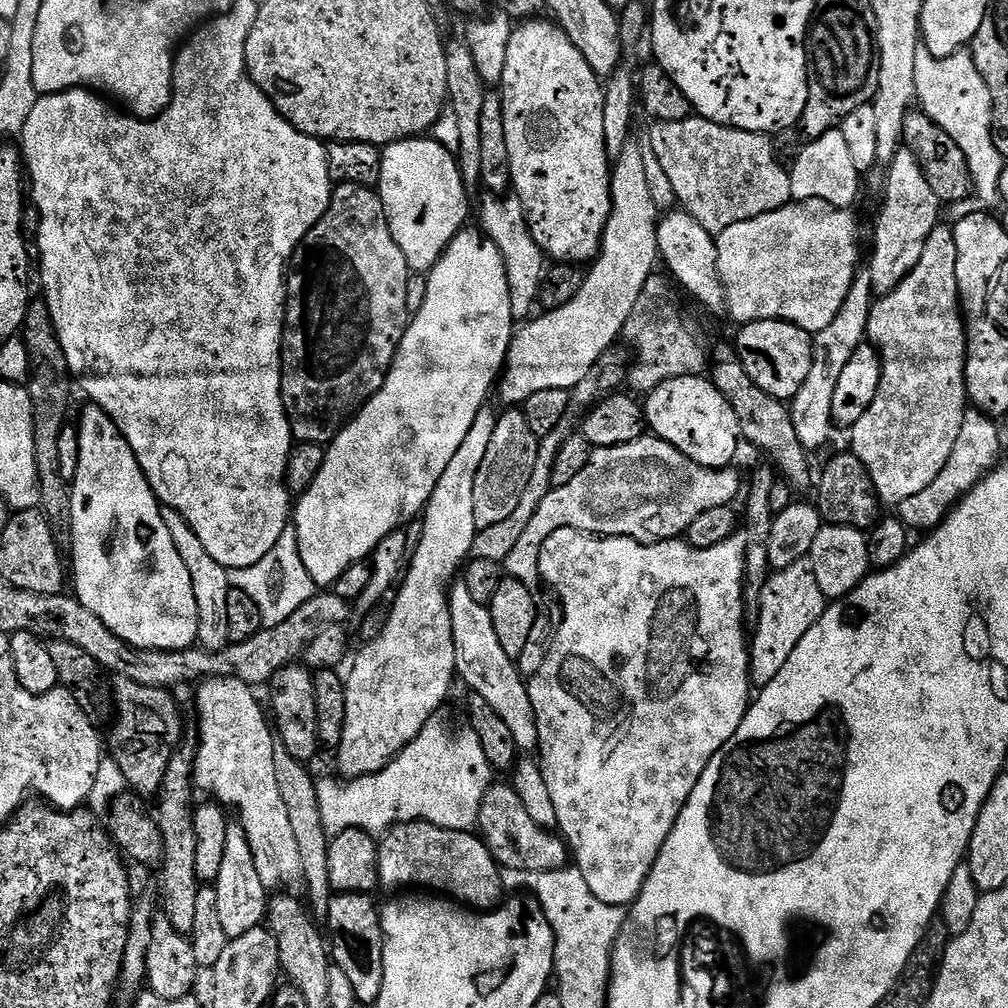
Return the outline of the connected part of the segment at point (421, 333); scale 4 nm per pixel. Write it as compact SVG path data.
M461 230L452 239L439 262L427 273L426 302L411 317L382 390L371 396L327 445L318 478L295 501L298 550L318 586L335 585L349 566L367 561L378 542L403 525L400 523L407 512L423 513L434 486L438 486L438 478L442 478L450 458L470 434L474 418L489 403L488 395L493 395L494 385L505 371L514 335L506 262L502 262L498 246L483 231L468 231Z

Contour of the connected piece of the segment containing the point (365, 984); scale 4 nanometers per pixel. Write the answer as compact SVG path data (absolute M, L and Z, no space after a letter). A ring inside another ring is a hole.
M341 892L333 895L326 917L330 937L330 956L354 985L354 994L361 1005L375 1005L382 994L384 973L384 931L380 925L381 909L371 895L362 892Z

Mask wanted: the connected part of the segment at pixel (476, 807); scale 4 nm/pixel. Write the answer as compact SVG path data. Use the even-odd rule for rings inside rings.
M428 724L389 762L384 772L368 772L347 781L343 788L332 780L316 780L316 804L320 808L320 817L325 833L329 837L338 835L347 828L363 828L373 834L379 833L384 824L384 778L388 776L388 820L389 825L398 824L433 824L439 828L459 828L468 830L480 819L480 803L484 793L494 783L494 773L490 762L482 751L482 742L478 742L475 732L460 728L447 728L444 724Z

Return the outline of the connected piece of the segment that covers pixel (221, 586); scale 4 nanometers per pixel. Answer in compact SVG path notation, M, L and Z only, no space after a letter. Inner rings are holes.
M173 508L163 509L166 530L170 530L170 538L174 538L174 550L178 550L186 570L190 570L190 586L194 586L194 598L198 602L198 644L199 647L215 654L227 648L230 641L230 626L226 622L226 598L232 589L232 583L228 580L229 569L223 568L214 558L210 558L206 546L202 546L198 534L182 518L180 512Z

